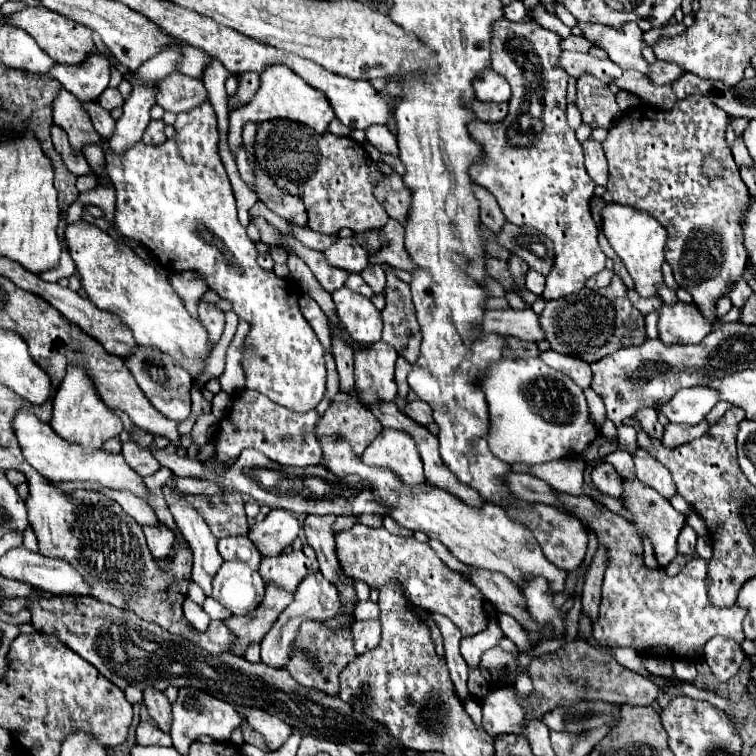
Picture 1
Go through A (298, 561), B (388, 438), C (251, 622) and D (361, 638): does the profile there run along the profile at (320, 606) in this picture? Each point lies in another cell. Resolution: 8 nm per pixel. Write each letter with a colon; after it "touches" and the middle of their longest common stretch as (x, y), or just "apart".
A: touches (303, 578)
B: apart
C: touches (278, 617)
D: apart

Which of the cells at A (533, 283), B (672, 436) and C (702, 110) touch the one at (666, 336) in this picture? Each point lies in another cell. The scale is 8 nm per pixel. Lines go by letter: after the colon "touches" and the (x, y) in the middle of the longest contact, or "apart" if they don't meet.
A: apart
B: apart
C: touches (703, 313)

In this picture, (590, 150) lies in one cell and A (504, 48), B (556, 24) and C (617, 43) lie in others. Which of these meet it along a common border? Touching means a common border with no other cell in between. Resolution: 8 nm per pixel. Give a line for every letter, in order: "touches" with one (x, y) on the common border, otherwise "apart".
A: touches (585, 166)
B: apart
C: apart

